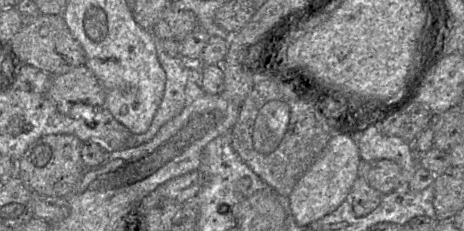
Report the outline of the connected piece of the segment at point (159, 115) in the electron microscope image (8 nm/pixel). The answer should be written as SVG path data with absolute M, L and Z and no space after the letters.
M155 37L158 59L166 73L166 84L161 103L154 115L149 129L140 135L132 134L126 141L126 148L135 148L150 141L159 129L181 113L185 106L185 88L189 66L183 58L170 57L162 49L162 40Z

